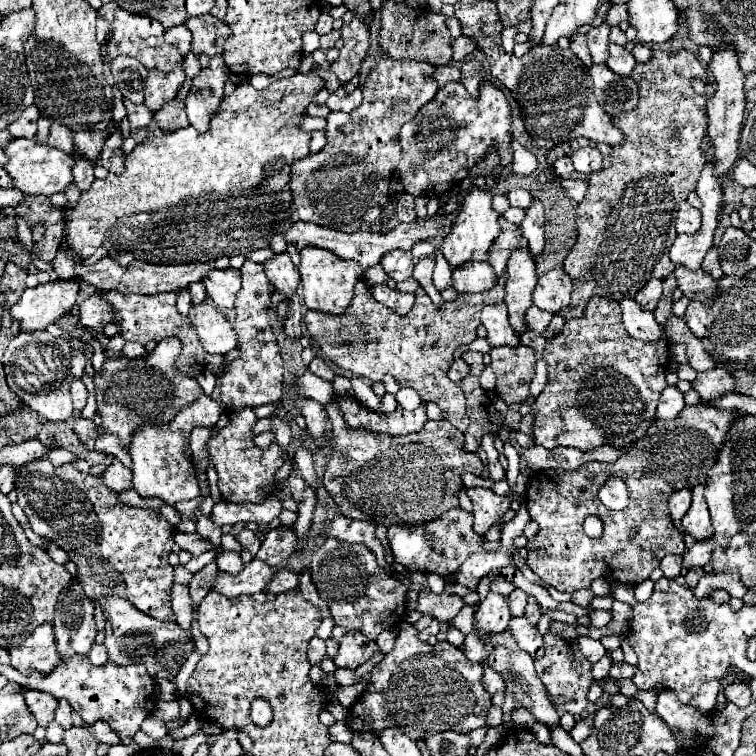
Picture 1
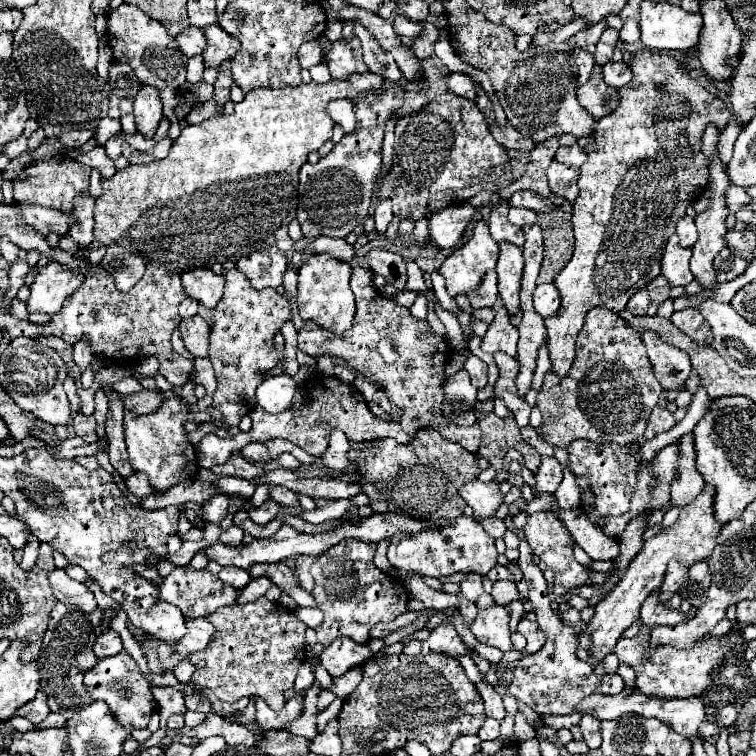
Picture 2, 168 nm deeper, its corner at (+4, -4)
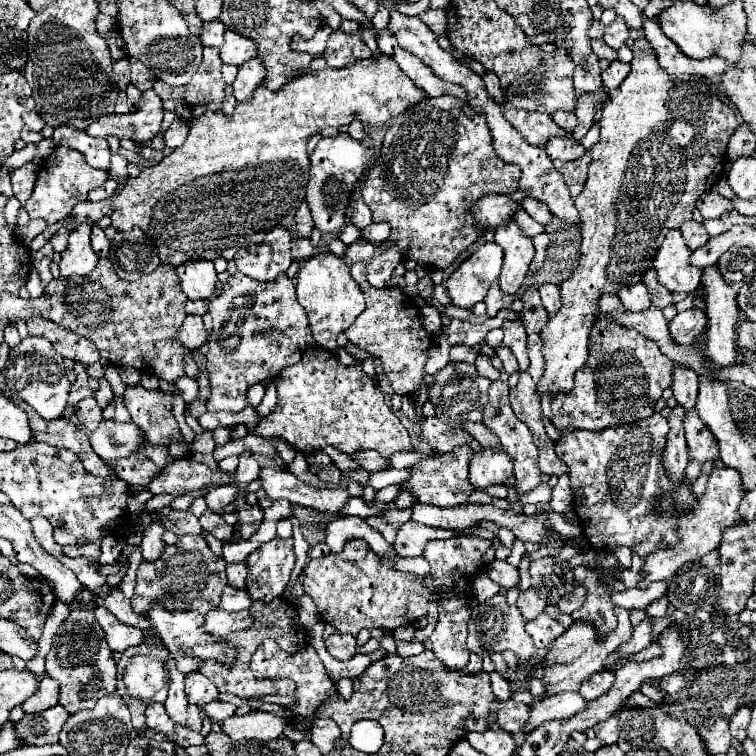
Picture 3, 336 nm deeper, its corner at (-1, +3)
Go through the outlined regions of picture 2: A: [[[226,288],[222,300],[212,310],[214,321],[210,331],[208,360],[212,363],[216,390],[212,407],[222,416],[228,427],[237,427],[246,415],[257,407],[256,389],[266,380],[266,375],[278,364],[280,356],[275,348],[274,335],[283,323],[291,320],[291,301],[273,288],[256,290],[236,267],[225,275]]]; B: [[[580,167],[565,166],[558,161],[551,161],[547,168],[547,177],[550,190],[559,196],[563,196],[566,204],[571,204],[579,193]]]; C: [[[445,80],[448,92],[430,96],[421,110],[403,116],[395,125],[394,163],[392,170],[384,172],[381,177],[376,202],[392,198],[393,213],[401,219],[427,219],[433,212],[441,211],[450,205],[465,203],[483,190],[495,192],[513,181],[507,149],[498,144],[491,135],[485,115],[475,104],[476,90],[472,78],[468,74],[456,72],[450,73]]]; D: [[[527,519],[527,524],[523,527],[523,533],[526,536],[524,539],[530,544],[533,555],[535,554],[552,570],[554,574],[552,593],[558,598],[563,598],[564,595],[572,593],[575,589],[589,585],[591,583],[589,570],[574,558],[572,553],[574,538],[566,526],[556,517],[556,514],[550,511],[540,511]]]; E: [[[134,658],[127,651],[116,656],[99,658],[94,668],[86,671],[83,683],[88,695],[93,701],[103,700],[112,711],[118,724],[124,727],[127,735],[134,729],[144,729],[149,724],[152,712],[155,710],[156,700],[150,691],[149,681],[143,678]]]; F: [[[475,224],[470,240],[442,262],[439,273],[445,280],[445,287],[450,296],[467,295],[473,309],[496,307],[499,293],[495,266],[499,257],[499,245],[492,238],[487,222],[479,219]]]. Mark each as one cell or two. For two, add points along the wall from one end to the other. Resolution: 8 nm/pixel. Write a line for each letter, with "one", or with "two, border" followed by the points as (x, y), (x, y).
A: one
B: one
C: two, border (448, 92), (463, 94), (474, 101)
D: one
E: one
F: two, border (494, 269), (490, 269), (481, 278), (479, 284), (466, 294)

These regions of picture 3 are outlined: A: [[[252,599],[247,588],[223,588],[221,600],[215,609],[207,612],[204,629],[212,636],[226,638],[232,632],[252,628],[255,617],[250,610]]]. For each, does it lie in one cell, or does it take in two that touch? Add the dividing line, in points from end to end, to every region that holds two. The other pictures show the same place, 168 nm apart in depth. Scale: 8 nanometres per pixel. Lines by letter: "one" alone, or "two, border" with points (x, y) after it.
A: two, border (215, 608), (227, 612), (249, 608)

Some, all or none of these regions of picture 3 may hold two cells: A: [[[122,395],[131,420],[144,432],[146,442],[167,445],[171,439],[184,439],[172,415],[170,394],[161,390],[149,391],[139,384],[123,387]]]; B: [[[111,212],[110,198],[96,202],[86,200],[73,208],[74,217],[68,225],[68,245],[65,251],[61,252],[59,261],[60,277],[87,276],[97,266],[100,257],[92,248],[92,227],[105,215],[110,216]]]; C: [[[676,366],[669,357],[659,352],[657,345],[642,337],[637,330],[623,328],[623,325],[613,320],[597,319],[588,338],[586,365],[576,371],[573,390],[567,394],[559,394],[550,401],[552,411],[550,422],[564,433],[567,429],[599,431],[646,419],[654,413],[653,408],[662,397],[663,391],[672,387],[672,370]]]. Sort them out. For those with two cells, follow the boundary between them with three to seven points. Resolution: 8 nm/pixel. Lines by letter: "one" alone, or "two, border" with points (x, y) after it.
A: one
B: two, border (95, 222), (91, 219), (86, 219), (70, 230)
C: one

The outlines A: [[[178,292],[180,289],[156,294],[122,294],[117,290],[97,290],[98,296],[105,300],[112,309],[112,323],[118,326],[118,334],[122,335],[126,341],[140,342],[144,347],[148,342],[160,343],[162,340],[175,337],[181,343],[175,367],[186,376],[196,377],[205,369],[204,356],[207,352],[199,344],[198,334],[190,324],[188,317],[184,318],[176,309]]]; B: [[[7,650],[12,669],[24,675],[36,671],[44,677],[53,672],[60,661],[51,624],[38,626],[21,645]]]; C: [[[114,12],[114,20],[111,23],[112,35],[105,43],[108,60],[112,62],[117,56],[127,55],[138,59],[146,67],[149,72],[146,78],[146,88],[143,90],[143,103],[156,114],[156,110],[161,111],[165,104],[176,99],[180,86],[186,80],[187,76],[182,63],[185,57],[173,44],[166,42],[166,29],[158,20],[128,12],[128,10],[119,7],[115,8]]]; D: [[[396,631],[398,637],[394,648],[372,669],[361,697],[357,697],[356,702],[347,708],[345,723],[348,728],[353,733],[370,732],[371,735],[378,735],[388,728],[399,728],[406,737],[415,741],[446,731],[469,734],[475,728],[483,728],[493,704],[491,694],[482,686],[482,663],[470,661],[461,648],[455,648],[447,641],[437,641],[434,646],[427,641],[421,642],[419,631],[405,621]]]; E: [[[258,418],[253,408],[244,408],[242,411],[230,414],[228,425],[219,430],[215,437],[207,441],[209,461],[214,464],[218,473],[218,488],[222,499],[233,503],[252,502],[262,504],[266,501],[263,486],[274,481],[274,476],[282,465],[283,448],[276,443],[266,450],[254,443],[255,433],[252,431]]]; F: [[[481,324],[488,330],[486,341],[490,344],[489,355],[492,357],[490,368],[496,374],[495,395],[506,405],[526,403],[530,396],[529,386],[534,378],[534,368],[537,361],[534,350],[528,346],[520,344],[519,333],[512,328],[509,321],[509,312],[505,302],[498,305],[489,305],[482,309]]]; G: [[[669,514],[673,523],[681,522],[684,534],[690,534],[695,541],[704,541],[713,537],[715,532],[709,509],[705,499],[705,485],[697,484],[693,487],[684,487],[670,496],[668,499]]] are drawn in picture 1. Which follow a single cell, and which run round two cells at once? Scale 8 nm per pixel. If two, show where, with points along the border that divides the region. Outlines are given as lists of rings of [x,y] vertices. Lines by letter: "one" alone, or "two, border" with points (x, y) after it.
A: one
B: one
C: two, border (181, 63), (170, 72), (149, 71)
D: one
E: one
F: two, border (520, 344), (514, 347), (497, 345), (491, 348)
G: two, border (691, 487), (690, 505), (681, 521)

